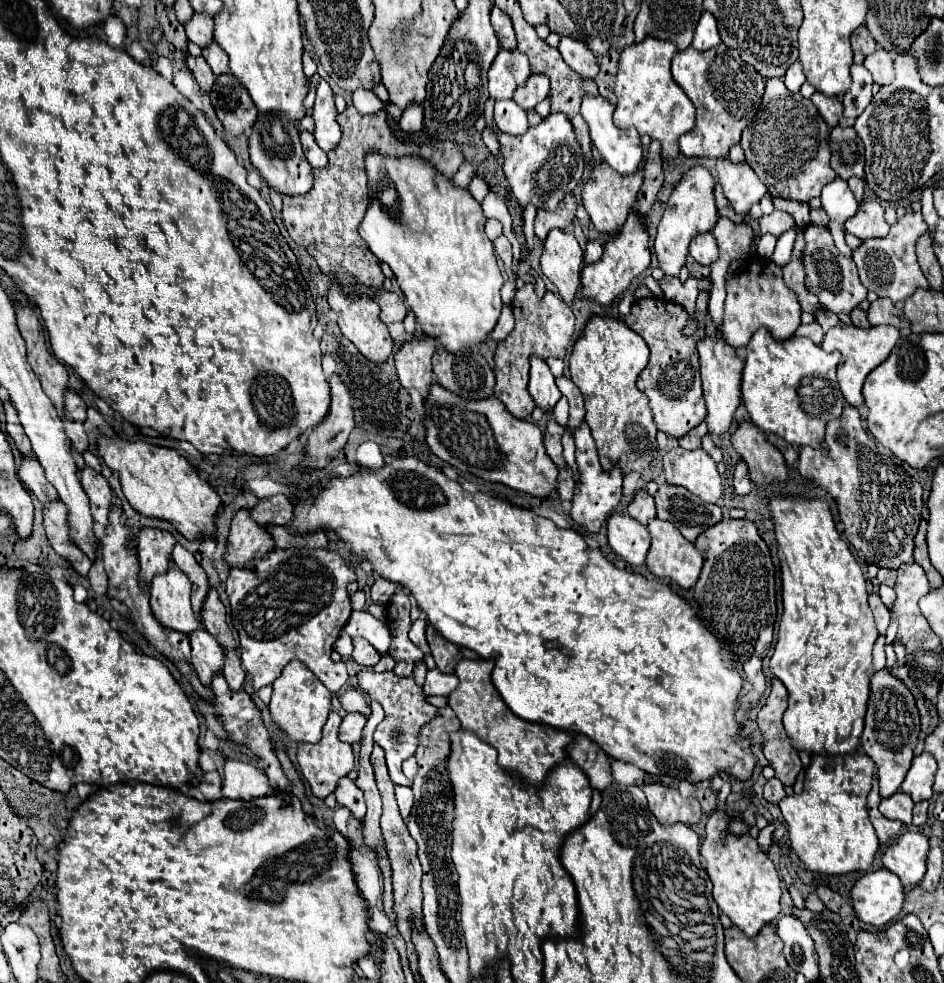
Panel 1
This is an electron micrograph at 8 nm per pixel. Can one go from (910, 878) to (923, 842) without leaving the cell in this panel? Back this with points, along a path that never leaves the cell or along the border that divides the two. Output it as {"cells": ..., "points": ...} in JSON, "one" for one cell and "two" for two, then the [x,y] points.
{"cells":"one","points":[[917,857]]}

